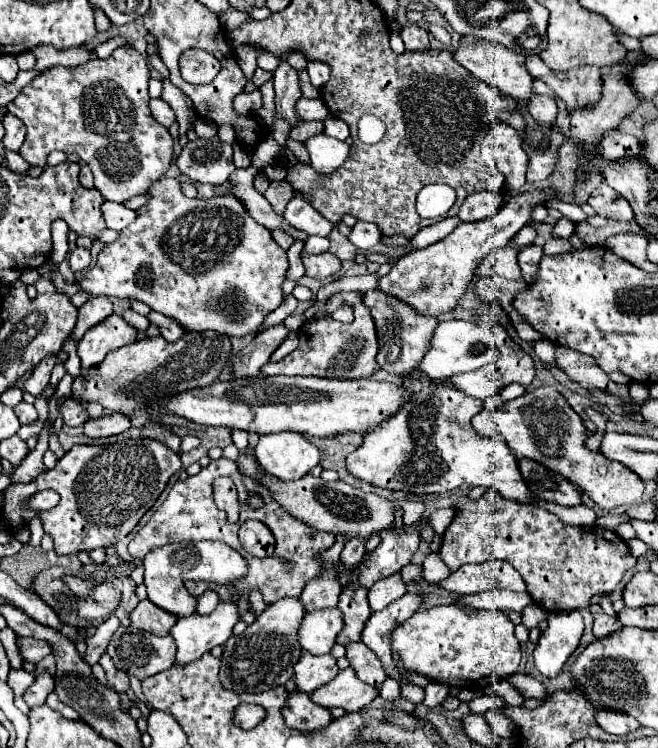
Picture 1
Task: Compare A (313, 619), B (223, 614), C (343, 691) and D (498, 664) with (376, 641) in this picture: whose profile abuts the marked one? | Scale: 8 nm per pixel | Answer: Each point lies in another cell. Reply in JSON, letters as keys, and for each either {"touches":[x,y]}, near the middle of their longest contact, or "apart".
{"A":"apart","B":"apart","C":"apart","D":{"touches":[396,628]}}

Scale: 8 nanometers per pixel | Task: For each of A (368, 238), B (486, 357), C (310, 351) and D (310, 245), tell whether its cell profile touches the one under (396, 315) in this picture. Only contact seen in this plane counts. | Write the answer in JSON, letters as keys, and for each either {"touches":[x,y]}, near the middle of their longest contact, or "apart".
{"A":"apart","B":{"touches":[429,344]},"C":{"touches":[375,328]},"D":"apart"}

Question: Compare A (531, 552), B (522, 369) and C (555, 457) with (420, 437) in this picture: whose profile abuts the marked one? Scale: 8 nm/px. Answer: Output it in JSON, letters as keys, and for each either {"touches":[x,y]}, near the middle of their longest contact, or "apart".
{"A":{"touches":[509,498]},"B":{"touches":[464,392]},"C":{"touches":[506,444]}}

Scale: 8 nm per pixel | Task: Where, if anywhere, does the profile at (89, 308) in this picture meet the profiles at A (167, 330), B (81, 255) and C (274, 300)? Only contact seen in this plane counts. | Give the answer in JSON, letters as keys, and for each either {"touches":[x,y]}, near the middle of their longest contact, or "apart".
{"A":"apart","B":"apart","C":{"touches":[100,294]}}

